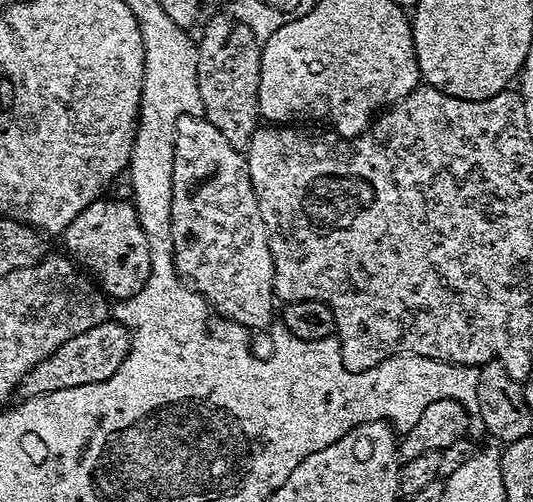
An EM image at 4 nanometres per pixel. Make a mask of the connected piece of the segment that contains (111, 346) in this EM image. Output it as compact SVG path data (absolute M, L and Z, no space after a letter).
M114 321L93 325L93 329L85 329L85 333L77 333L77 337L69 337L65 345L37 361L19 382L18 398L32 399L38 395L57 393L57 389L73 389L77 385L93 385L105 381L117 373L130 348L131 335L126 327Z

